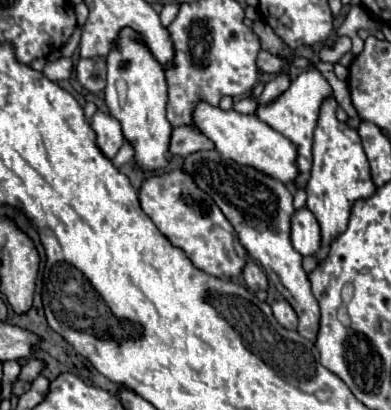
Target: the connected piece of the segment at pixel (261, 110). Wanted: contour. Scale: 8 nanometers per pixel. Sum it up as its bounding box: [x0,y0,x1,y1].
[255,68,331,186]

